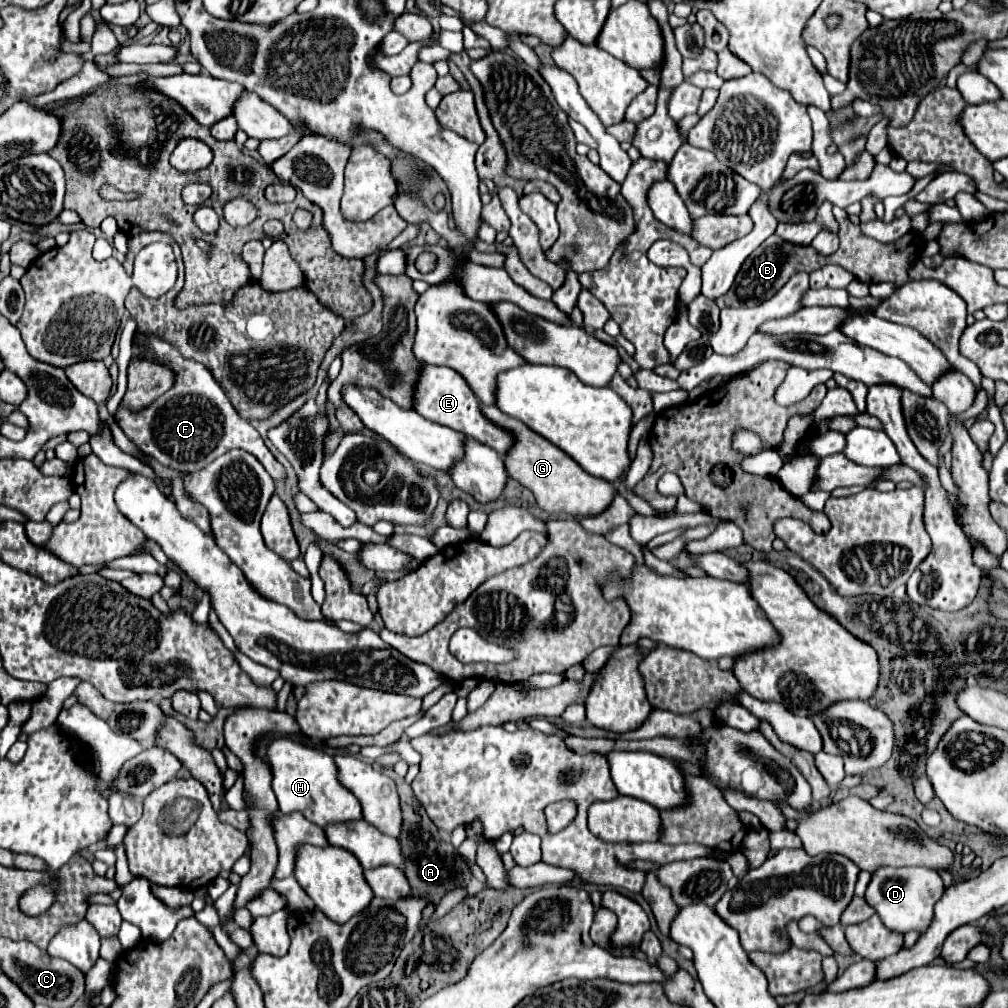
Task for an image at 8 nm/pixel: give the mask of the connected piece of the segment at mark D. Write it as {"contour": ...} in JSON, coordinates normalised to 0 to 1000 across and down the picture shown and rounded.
{"contour":[[[871,861],[865,867],[865,873],[859,883],[861,897],[871,905],[875,915],[893,927],[903,923],[917,925],[925,913],[925,903],[929,893],[933,893],[937,885],[935,869],[925,861]]]}

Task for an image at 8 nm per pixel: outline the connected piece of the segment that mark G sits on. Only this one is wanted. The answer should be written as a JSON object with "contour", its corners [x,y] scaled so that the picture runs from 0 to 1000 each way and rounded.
{"contour":[[[476,403],[476,407],[488,421],[492,421],[494,425],[500,425],[502,429],[508,429],[510,440],[498,452],[502,468],[508,476],[516,478],[520,484],[524,484],[530,490],[530,494],[538,506],[542,506],[546,510],[562,508],[562,510],[569,510],[569,512],[589,512],[607,498],[611,486],[605,478],[585,472],[562,448],[556,448],[556,444],[552,444],[550,440],[544,440],[544,437],[540,437],[536,431],[528,429],[516,417],[500,413],[492,403]]]}

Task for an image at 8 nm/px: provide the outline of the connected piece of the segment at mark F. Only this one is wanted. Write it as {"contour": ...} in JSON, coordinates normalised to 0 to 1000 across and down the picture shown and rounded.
{"contour":[[[135,329],[133,341],[145,347],[135,351],[137,355],[159,361],[173,371],[173,383],[167,389],[163,389],[159,395],[155,395],[151,401],[147,401],[145,405],[129,407],[119,401],[113,409],[115,421],[141,448],[155,454],[165,464],[187,470],[187,468],[200,466],[216,452],[232,444],[238,444],[254,452],[256,458],[264,464],[264,468],[272,476],[282,474],[280,460],[268,450],[260,433],[248,423],[246,417],[236,413],[236,409],[230,405],[222,387],[214,381],[210,371],[198,359],[179,353],[179,349],[169,339],[151,331]]]}

